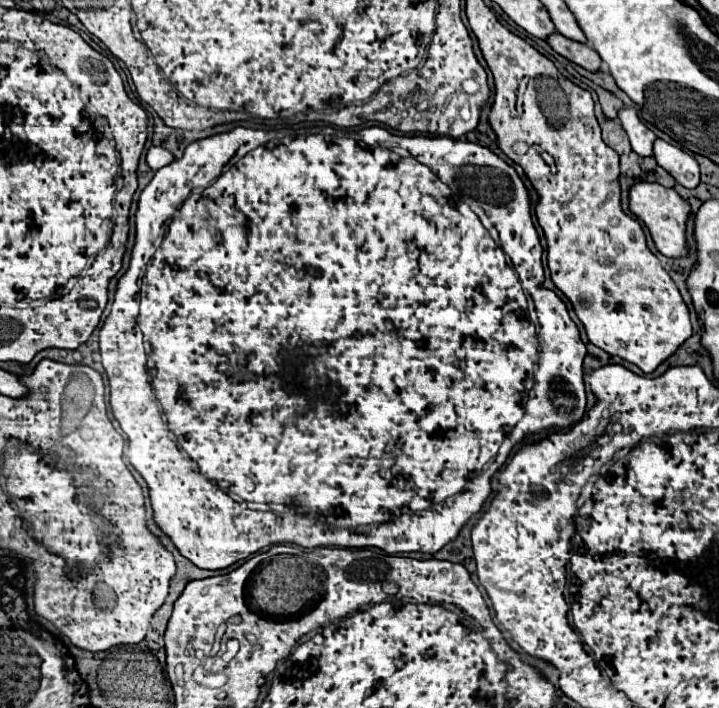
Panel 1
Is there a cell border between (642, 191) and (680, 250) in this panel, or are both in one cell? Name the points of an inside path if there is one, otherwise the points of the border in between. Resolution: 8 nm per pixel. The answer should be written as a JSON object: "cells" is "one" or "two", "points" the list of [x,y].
{"cells":"one","points":[[666,225],[676,233]]}

